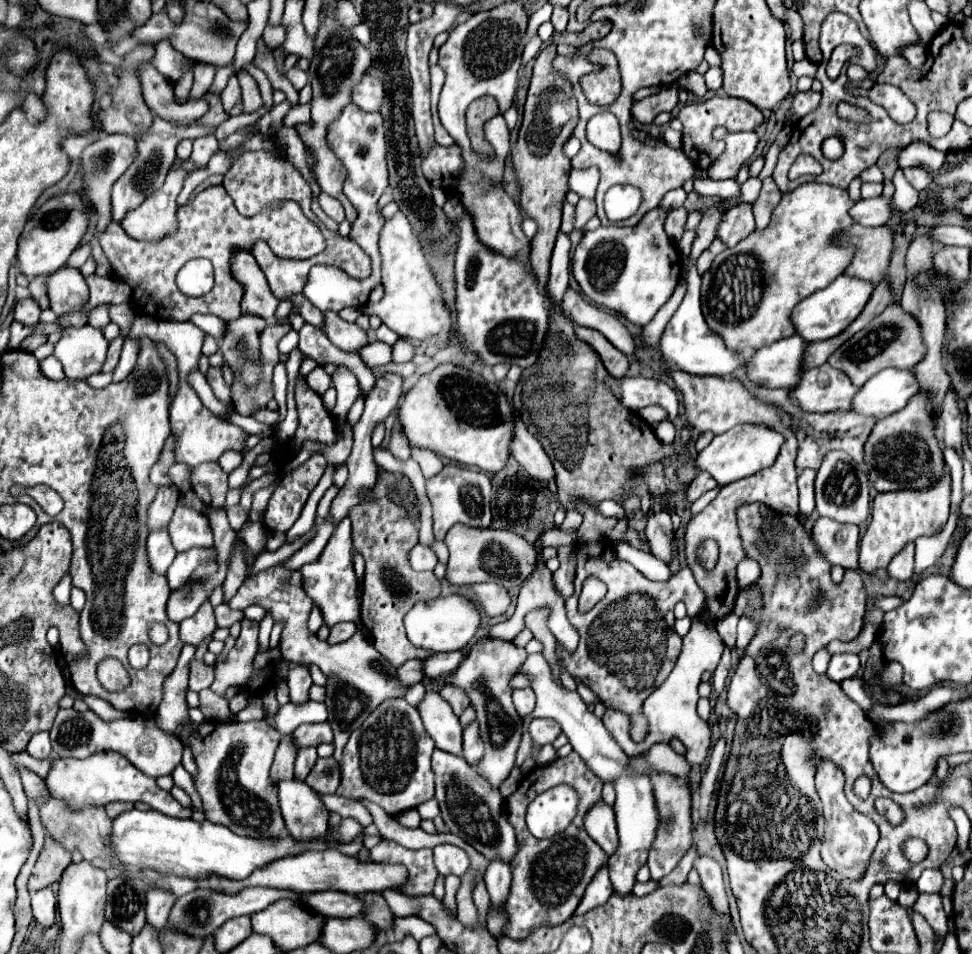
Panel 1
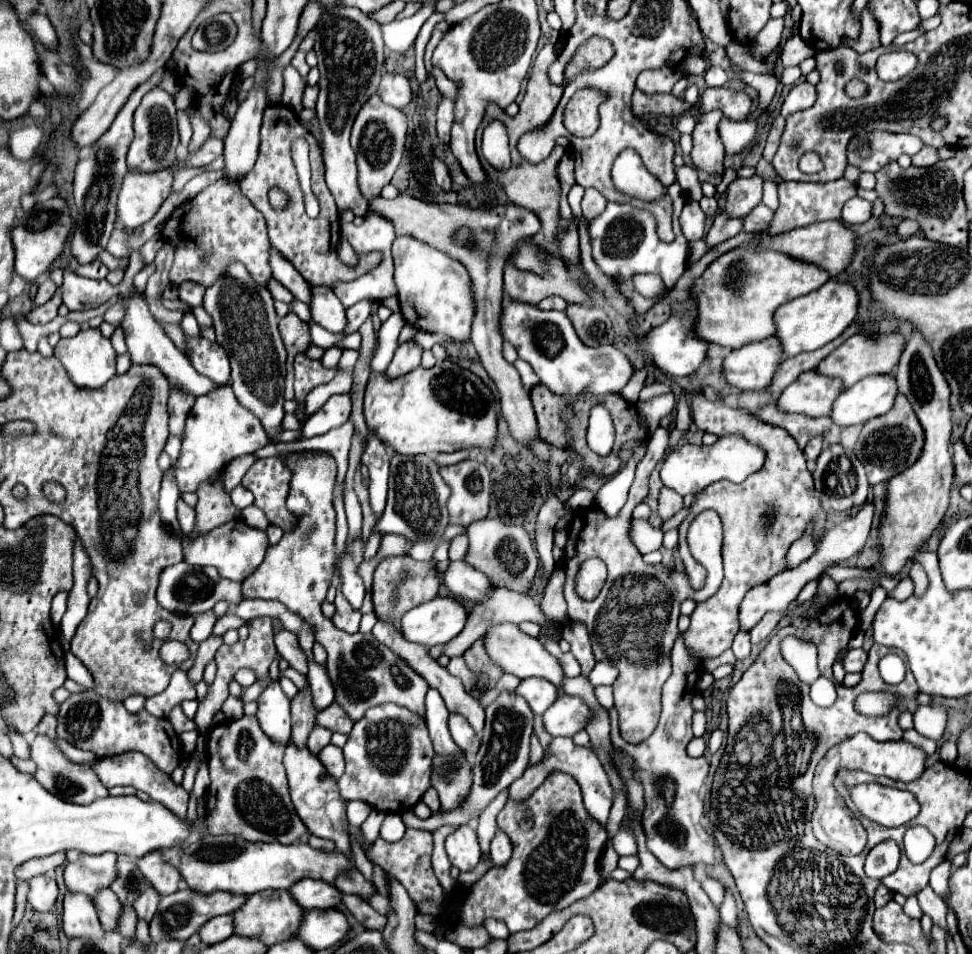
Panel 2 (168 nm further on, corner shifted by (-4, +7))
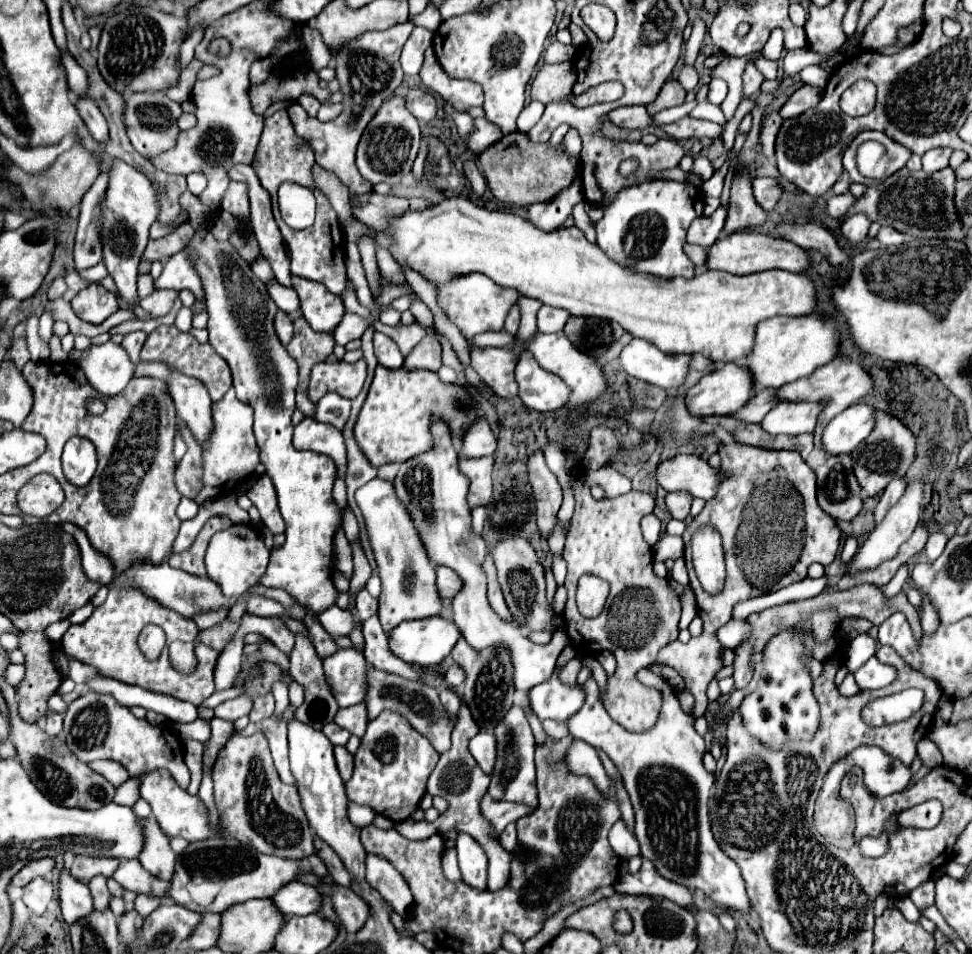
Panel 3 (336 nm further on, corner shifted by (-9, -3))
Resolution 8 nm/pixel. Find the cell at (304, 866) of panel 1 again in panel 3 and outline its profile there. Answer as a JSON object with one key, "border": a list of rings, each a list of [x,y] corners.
{"border":[[[211,837],[189,843],[183,857],[177,857],[169,897],[197,913],[221,913],[231,905],[245,903],[249,899],[273,897],[281,887],[297,881],[301,875],[303,871],[299,861],[259,853],[233,837]]]}

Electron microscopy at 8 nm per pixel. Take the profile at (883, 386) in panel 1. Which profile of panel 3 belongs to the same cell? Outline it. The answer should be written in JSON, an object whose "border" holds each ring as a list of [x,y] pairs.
{"border":[[[855,403],[841,411],[825,427],[823,445],[829,455],[851,453],[875,427],[875,407],[867,403]]]}

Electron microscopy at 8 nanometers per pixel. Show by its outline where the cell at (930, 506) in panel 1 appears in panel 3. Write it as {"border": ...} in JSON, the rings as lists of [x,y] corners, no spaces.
{"border":[[[923,593],[923,601],[921,601],[921,627],[923,627],[923,633],[933,633],[937,629],[937,625],[939,625],[937,611],[935,611],[933,603]]]}

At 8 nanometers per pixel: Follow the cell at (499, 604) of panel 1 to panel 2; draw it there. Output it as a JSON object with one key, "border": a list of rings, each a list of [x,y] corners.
{"border":[[[450,561],[448,569],[442,575],[442,581],[454,597],[474,603],[480,601],[492,589],[488,577],[466,561]]]}

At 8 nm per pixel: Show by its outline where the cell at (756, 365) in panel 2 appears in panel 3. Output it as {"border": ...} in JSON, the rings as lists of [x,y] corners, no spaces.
{"border":[[[727,363],[689,391],[687,407],[693,415],[733,415],[753,397],[753,387],[755,379],[747,365]]]}

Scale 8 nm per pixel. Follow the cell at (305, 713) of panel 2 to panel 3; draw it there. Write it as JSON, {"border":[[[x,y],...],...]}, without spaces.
{"border":[[[297,639],[289,661],[291,677],[305,687],[305,701],[297,709],[295,717],[313,729],[323,729],[325,723],[333,721],[339,707],[333,699],[333,693],[329,691],[315,647],[311,643],[305,643],[305,639]]]}

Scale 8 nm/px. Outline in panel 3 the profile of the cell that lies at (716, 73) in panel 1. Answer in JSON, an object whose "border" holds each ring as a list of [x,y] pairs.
{"border":[[[711,79],[709,83],[709,101],[715,103],[715,105],[721,105],[723,99],[727,95],[727,83],[723,79]]]}

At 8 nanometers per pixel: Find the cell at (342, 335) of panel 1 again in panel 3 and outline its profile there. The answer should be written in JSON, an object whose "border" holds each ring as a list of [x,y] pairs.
{"border":[[[293,277],[293,287],[301,301],[301,313],[311,329],[321,333],[333,333],[345,315],[343,299],[329,293],[323,283],[305,281],[301,277]]]}

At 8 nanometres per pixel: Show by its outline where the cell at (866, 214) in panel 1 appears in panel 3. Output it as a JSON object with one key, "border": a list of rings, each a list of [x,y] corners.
{"border":[[[863,213],[849,215],[849,217],[845,217],[843,223],[841,223],[841,235],[843,235],[845,239],[849,239],[851,243],[859,243],[861,239],[867,237],[869,225],[871,225],[871,221],[869,221],[869,217],[865,217]]]}

